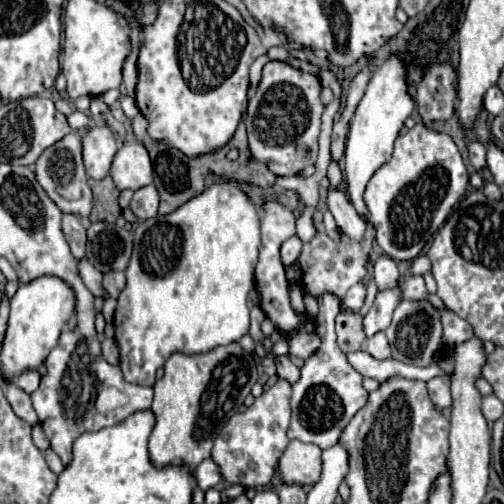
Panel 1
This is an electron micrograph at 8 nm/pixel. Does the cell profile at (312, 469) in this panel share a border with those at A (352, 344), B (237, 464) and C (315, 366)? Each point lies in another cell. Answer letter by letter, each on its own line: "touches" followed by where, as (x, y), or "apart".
A: apart
B: touches (279, 457)
C: touches (306, 442)

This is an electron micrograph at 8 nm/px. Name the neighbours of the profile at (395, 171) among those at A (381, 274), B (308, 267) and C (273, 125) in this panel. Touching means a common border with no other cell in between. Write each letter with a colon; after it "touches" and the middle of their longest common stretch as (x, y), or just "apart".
A: touches (390, 255)
B: touches (375, 229)
C: apart

